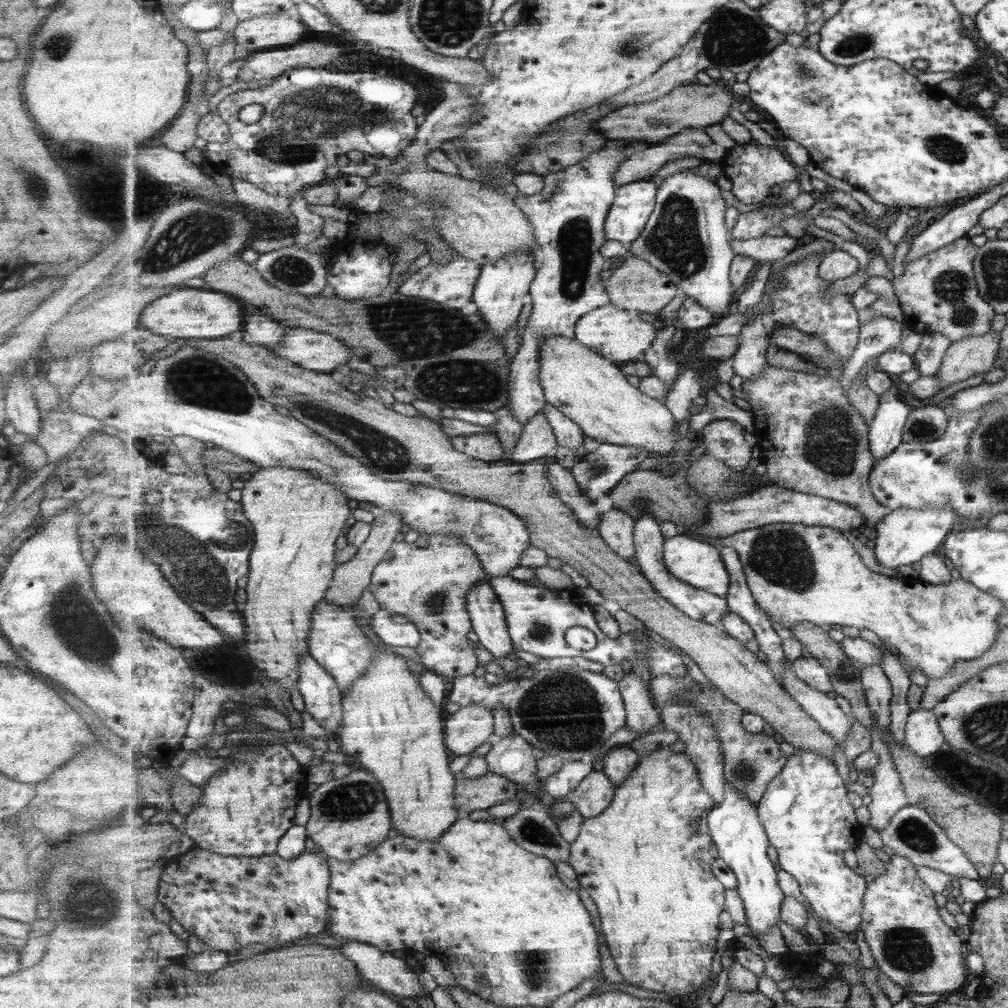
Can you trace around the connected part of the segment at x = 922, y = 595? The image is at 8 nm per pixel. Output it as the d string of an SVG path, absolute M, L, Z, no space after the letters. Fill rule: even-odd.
M785 522L769 524L726 537L721 540L721 545L737 550L755 601L773 622L785 628L800 622L811 622L823 628L831 624L868 628L876 632L903 659L909 678L913 669L923 672L928 681L945 678L957 662L971 662L981 658L996 643L998 634L1003 630L998 624L999 613L1005 610L1003 600L981 590L973 582L959 578L945 585L934 586L923 584L923 580L913 577L915 584L909 586L905 580L897 580L897 576L877 574L867 568L845 534L829 526Z

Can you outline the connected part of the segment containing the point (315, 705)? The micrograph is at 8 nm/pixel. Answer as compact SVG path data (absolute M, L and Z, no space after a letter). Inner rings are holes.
M309 652L302 654L299 661L299 677L298 688L305 710L327 732L336 734L344 719L344 692L337 681Z

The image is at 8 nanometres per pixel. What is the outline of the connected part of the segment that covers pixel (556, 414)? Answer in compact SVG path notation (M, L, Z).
M548 402L541 413L547 415L561 446L569 447L571 450L584 448L583 442L585 442L586 434L579 424L571 420L562 410Z

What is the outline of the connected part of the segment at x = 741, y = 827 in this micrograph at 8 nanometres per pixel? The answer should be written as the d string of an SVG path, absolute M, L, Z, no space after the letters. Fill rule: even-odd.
M727 782L725 800L706 819L714 843L718 846L719 857L738 875L736 889L744 900L747 925L751 927L754 937L765 934L773 924L778 926L780 923L782 904L786 896L777 882L777 868L767 856L767 850L772 844L762 819L759 819L758 806Z

